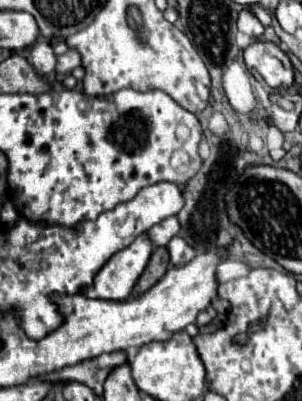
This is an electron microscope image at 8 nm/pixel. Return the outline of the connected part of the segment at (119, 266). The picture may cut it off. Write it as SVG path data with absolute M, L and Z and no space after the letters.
M147 232L139 234L133 244L113 254L105 266L97 272L93 286L85 290L87 298L105 300L125 300L139 276L143 274L153 252L153 242Z

